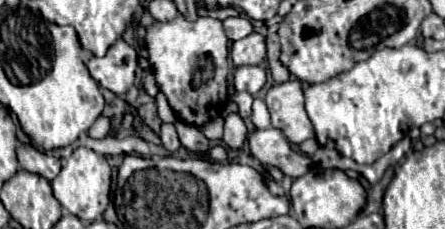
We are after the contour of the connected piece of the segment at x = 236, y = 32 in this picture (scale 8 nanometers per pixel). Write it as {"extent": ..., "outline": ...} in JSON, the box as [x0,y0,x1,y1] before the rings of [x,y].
{"extent":[223,17,253,41],"outline":[[[229,17],[229,19],[223,21],[223,29],[225,29],[225,33],[231,41],[243,39],[249,33],[253,33],[253,25],[247,17]]]}

